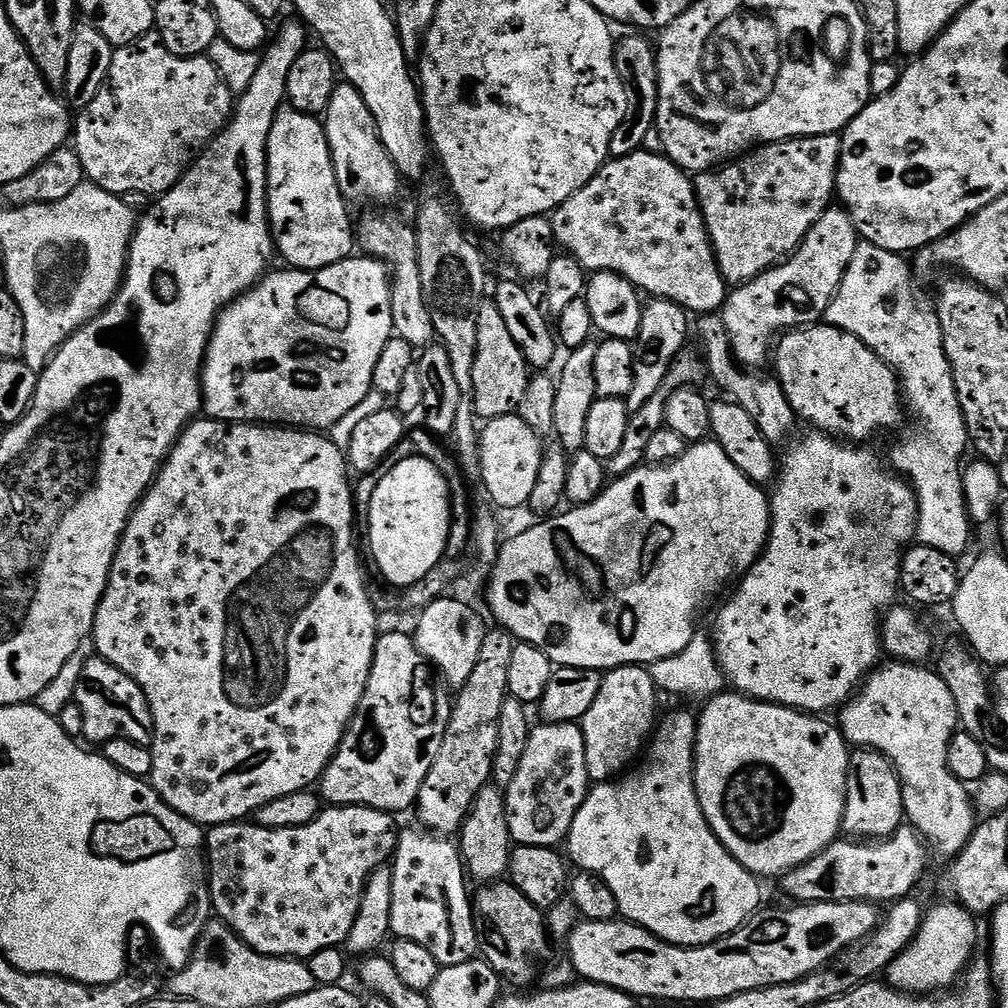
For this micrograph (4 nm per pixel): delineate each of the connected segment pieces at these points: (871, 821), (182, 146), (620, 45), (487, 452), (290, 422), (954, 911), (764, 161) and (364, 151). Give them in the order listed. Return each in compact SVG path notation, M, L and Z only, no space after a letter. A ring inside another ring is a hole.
M873 748L853 751L848 758L848 789L843 831L852 838L887 838L905 823L904 795L895 766Z
M153 30L132 44L117 47L113 51L110 74L102 90L98 90L94 102L79 109L77 116L80 117L77 120L75 117L74 147L84 167L85 177L102 190L121 198L127 197L127 192L156 198L176 185L233 115L234 94L208 61L207 55L170 54Z
M632 34L636 36L624 36L615 41L612 49L612 61L616 64L616 73L622 78L622 82L630 93L630 107L626 118L614 130L614 138L610 138L609 157L615 158L634 154L645 147L648 135L653 135L656 123L656 107L660 101L660 83L656 73L656 48L647 40L647 35Z
M519 414L493 416L485 424L488 425L483 425L480 434L480 461L482 462L482 474L484 475L483 491L488 491L489 497L487 496L487 499L497 509L523 509L527 505L530 493L534 491L534 482L538 482L538 466L542 466L545 445L540 444L541 433L534 431L530 426L526 426L526 422L522 422Z
M356 254L347 260L340 260L316 272L302 272L299 270L284 270L288 272L269 271L248 292L243 292L238 299L225 306L223 312L216 317L216 326L212 329L212 336L208 339L208 352L204 355L204 367L200 373L200 387L202 389L202 408L213 420L227 420L233 424L259 422L264 426L291 426L304 430L330 430L338 418L342 418L366 394L373 391L372 379L374 366L378 366L378 358L386 342L391 340L392 315L390 314L390 294L392 282L390 269L380 260L373 260L367 254Z
M959 902L951 903L936 904L925 911L912 943L886 969L886 980L891 987L909 994L940 994L963 977L974 956L972 947L976 944L978 920Z
M802 136L795 140L780 140L776 144L763 145L723 166L717 166L706 172L697 172L694 176L697 202L700 204L701 214L704 216L705 228L708 231L708 243L711 244L713 254L716 256L717 265L727 283L732 286L745 284L753 280L758 274L781 264L795 252L796 248L806 238L810 226L822 218L824 211L830 207L836 196L836 172L840 168L840 136Z
M347 82L337 83L332 91L327 112L323 113L324 133L328 135L328 149L334 162L336 185L349 202L357 200L364 206L384 204L396 196L402 177L397 172L386 146L381 142L376 129L374 114L370 114L370 106L362 102L360 91Z

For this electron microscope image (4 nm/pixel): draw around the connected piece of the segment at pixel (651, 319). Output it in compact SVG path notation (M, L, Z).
M652 298L644 304L642 322L638 326L638 334L634 341L634 386L630 386L630 394L626 398L629 413L642 410L654 394L658 394L668 383L668 372L676 357L685 351L684 339L690 336L689 313L683 306Z

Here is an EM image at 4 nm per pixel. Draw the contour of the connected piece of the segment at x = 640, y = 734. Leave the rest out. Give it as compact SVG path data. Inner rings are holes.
M626 664L603 673L594 706L586 710L582 721L589 781L607 782L619 777L627 769L624 767L645 751L646 741L658 723L656 696L658 689L647 667Z

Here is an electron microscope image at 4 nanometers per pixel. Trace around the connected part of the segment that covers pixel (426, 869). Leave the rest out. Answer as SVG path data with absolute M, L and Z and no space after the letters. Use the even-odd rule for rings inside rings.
M408 828L405 832L403 829L397 835L396 851L390 860L391 935L396 940L418 942L418 946L434 954L443 967L458 966L473 959L478 952L476 920L472 916L464 862L459 847L451 839L416 828Z

